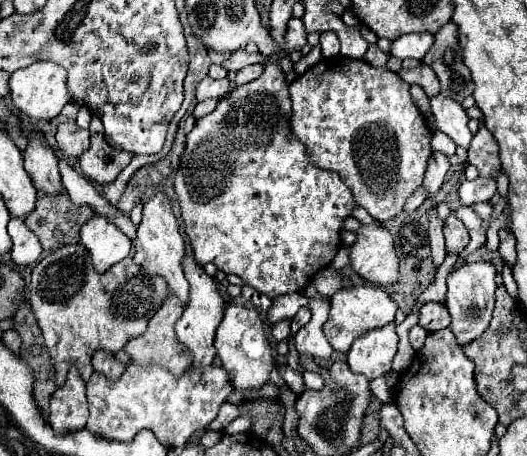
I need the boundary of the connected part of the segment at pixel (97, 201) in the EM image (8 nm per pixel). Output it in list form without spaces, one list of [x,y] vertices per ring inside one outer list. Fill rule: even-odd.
[[[59,159],[59,171],[63,177],[63,187],[73,203],[89,205],[91,209],[95,209],[97,215],[105,215],[113,225],[117,225],[131,241],[135,239],[135,225],[131,223],[131,219],[125,213],[121,213],[117,207],[107,203],[107,199],[91,185],[87,177],[79,175],[73,167],[69,167],[65,159]]]

